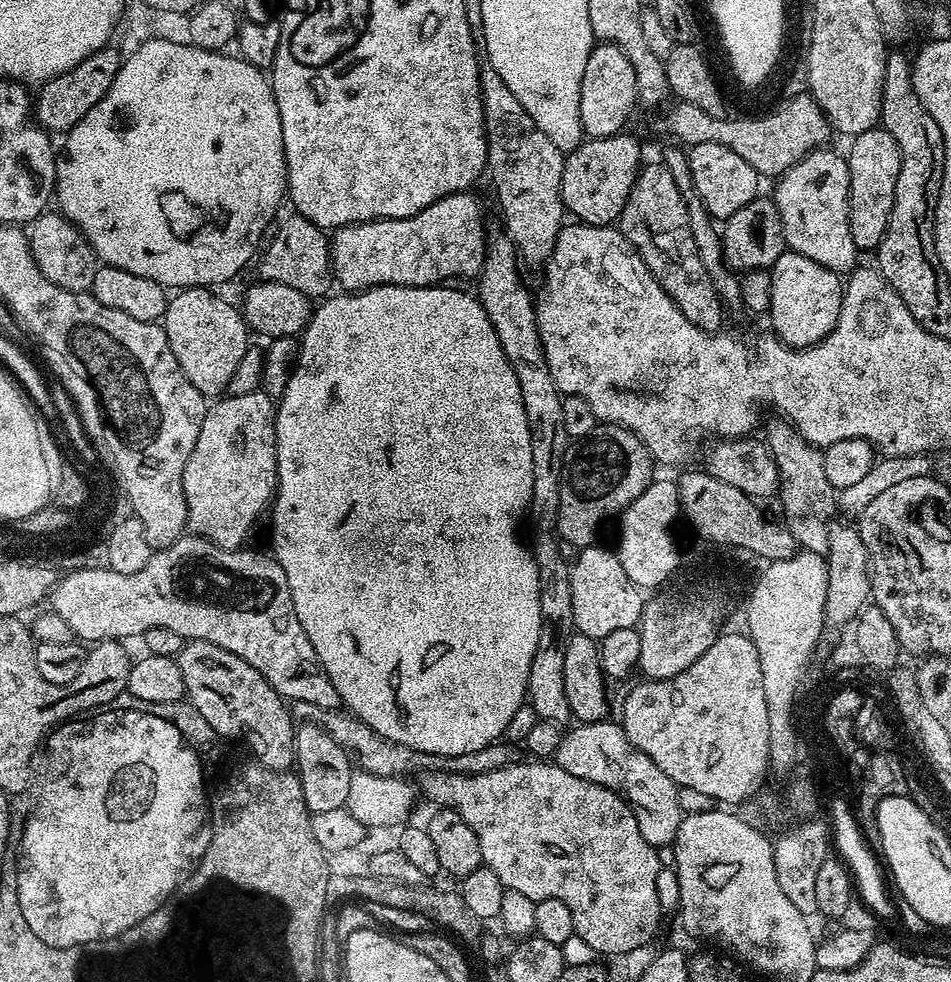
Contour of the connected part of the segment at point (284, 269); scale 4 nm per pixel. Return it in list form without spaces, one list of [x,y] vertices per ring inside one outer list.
[[[291,215],[281,222],[276,237],[272,241],[269,239],[263,245],[258,256],[258,264],[260,260],[259,279],[289,284],[294,286],[294,290],[302,290],[302,294],[306,294],[310,298],[327,297],[330,292],[328,287],[333,287],[334,284],[329,237],[326,235],[325,229],[319,228],[304,216]]]

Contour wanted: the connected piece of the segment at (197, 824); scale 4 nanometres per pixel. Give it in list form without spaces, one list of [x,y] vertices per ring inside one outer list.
[[[100,710],[92,717],[70,721],[70,727],[57,732],[55,739],[52,739],[52,753],[57,764],[67,765],[68,768],[64,769],[62,774],[58,774],[55,783],[51,784],[50,791],[43,795],[43,801],[32,821],[25,822],[25,832],[22,834],[18,849],[20,857],[17,867],[17,892],[21,900],[23,917],[30,925],[32,935],[44,946],[71,950],[82,948],[85,944],[98,943],[100,940],[119,938],[132,928],[137,928],[150,914],[160,911],[169,903],[170,897],[181,887],[185,877],[196,869],[210,846],[212,837],[210,792],[206,787],[204,765],[200,763],[198,753],[193,750],[191,744],[186,743],[178,728],[164,718],[141,716],[138,713],[116,713],[106,716]]]

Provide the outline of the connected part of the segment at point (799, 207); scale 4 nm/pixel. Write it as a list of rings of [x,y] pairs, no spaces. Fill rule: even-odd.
[[[828,146],[815,148],[785,170],[775,181],[774,199],[785,245],[791,251],[802,254],[802,258],[810,258],[810,262],[826,266],[826,270],[848,274],[858,264],[858,250],[854,246],[854,238],[850,238],[848,217],[850,170],[847,159],[830,149]]]

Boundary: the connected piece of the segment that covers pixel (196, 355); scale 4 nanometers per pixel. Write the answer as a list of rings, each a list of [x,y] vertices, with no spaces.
[[[211,287],[182,288],[169,299],[164,312],[162,327],[178,358],[178,366],[186,378],[205,398],[216,398],[227,393],[230,377],[242,354],[250,347],[250,329],[244,320],[244,313],[228,300],[215,296]]]

